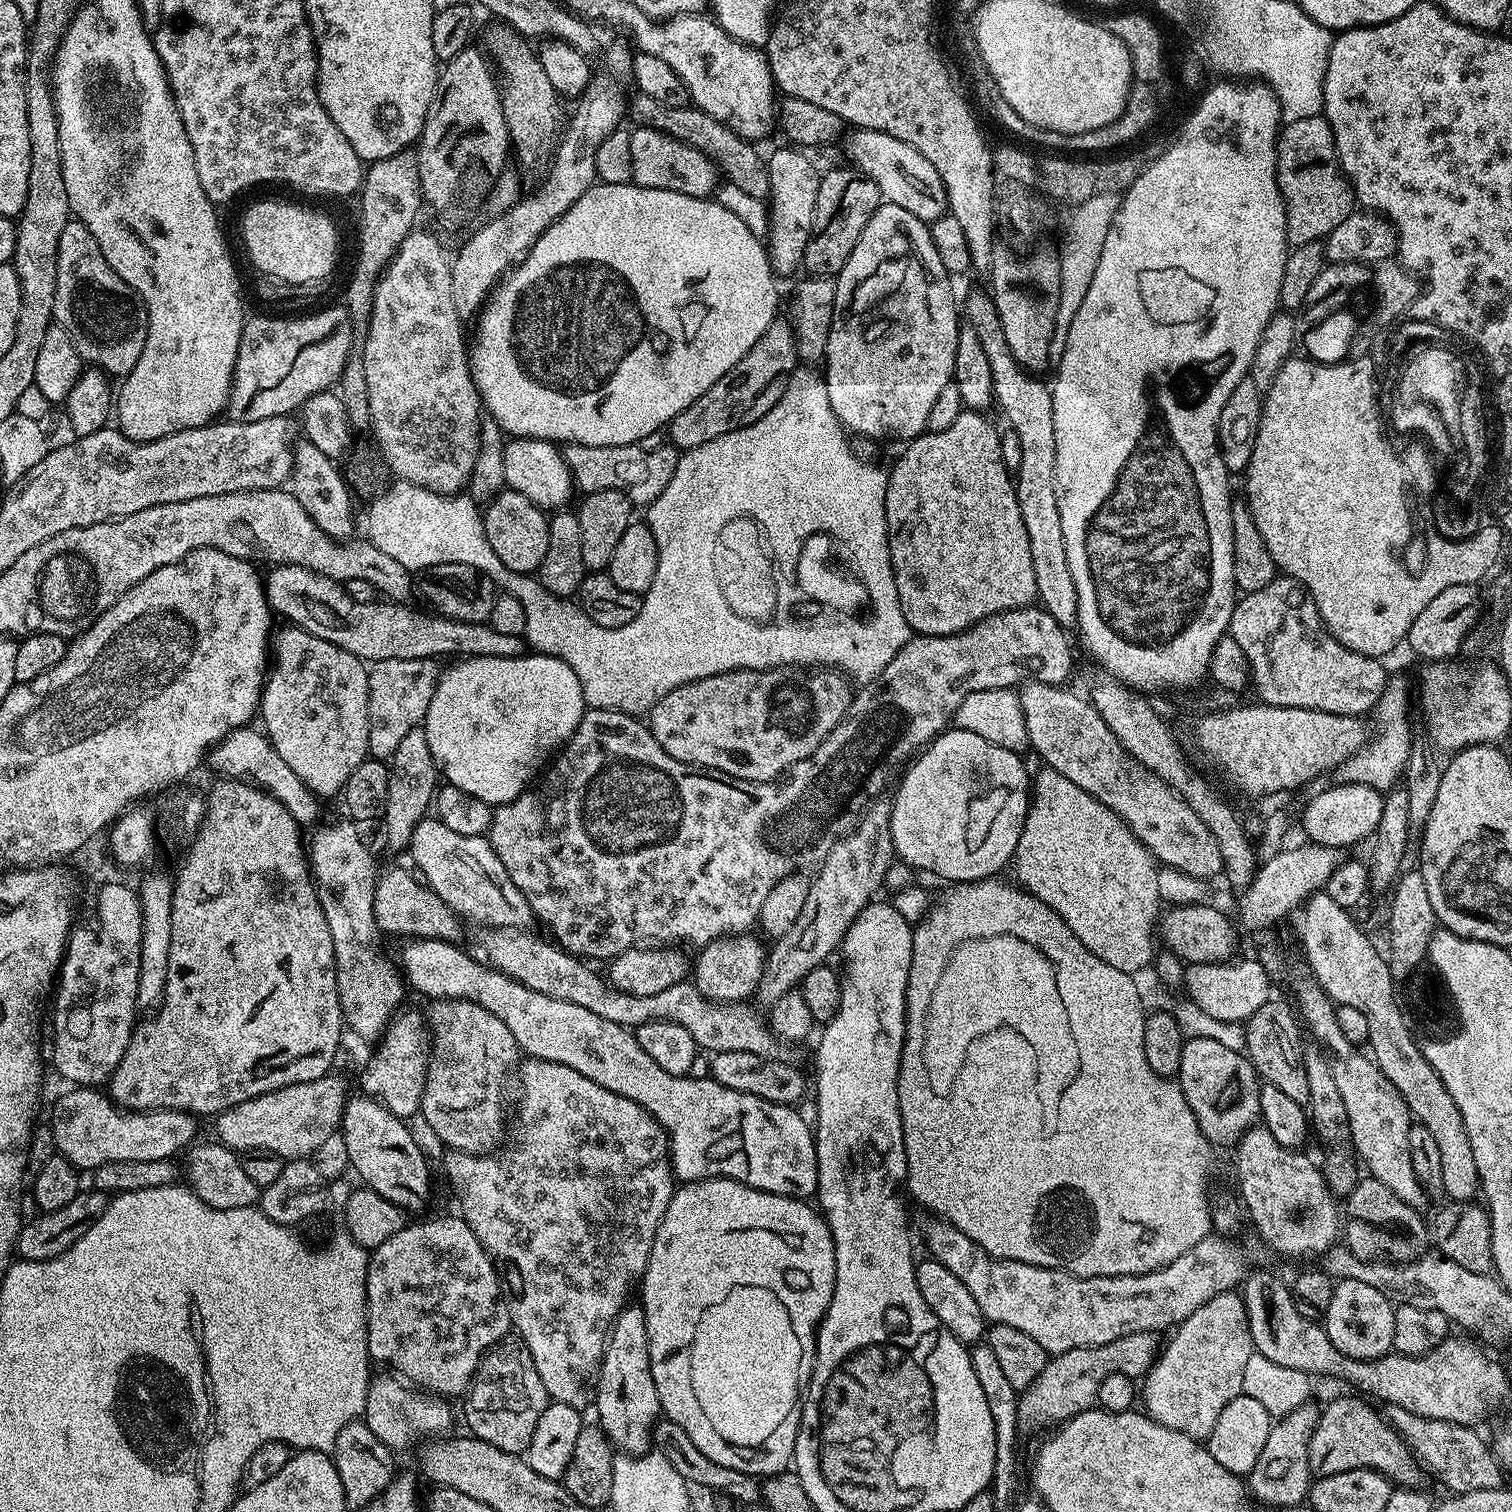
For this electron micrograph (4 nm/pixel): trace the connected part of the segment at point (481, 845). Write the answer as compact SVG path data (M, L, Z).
M436 816L425 817L414 830L408 847L417 868L424 874L423 881L435 890L449 909L482 928L531 929L534 917L530 902L510 882L506 866L493 850L491 841L485 836L464 836L452 831Z

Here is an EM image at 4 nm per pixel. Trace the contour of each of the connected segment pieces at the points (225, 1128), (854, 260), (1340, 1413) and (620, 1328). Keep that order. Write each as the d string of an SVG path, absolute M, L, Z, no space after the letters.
M329 1074L322 1078L314 1078L310 1082L298 1082L294 1086L282 1086L278 1090L270 1090L258 1098L250 1098L233 1108L227 1108L215 1117L215 1139L225 1148L231 1148L237 1154L250 1150L274 1150L284 1161L312 1158L319 1147L338 1132L344 1118L344 1106L349 1103L348 1084L337 1074Z
M882 202L878 210L866 222L866 230L862 230L862 238L858 238L858 246L854 246L854 254L846 258L846 266L842 266L839 276L835 277L836 297L834 298L834 314L830 322L830 338L826 342L824 359L822 361L822 375L826 382L826 390L830 394L830 406L834 414L839 418L841 425L849 433L857 432L855 435L860 438L867 438L873 442L884 440L900 440L907 442L915 440L917 436L923 436L930 418L930 409L938 399L938 394L947 384L952 383L954 374L954 350L958 348L958 334L962 327L961 321L956 321L958 316L958 300L952 293L950 273L942 266L938 253L931 241L931 230L923 220L914 218L910 210L902 210L902 206Z
M1340 1396L1337 1400L1330 1401L1328 1405L1323 1405L1308 1447L1309 1473L1319 1478L1330 1474L1342 1474L1346 1470L1369 1468L1387 1476L1393 1485L1419 1485L1422 1468L1408 1448L1408 1444L1381 1413L1379 1416L1364 1401L1367 1399L1352 1396Z
M629 1303L620 1311L604 1345L604 1361L596 1387L594 1409L598 1427L608 1436L613 1449L625 1456L646 1455L653 1447L652 1430L661 1419L660 1399L650 1374L650 1350L644 1321L644 1309L639 1303Z

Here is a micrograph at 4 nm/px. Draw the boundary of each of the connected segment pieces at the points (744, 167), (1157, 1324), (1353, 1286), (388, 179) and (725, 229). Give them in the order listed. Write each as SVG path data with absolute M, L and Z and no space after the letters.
M636 92L633 97L632 104L630 100L630 116L636 119L637 125L654 127L670 138L689 144L694 150L706 154L716 165L719 175L727 183L738 186L738 190L750 194L750 198L764 200L768 196L768 165L765 157L760 157L760 152L756 149L759 147L753 141L744 140L738 133L710 118L710 114L706 114L701 108L666 106L654 102L654 98L641 92Z
M932 1218L929 1221L929 1224L924 1228L924 1240L928 1243L927 1255L933 1260L942 1262L946 1266L946 1270L950 1270L950 1274L956 1275L958 1282L962 1282L962 1286L966 1286L966 1290L970 1290L970 1295L974 1298L974 1302L978 1302L978 1310L982 1310L985 1321L992 1324L1014 1326L1014 1330L1022 1330L1022 1334L1034 1338L1034 1342L1038 1342L1038 1346L1042 1346L1042 1350L1046 1350L1049 1354L1074 1350L1075 1348L1102 1346L1106 1342L1114 1342L1126 1334L1138 1334L1139 1332L1163 1333L1163 1328L1169 1327L1168 1329L1171 1329L1173 1326L1183 1322L1186 1318L1190 1318L1190 1314L1194 1314L1194 1310L1198 1310L1198 1306L1210 1302L1210 1298L1214 1298L1223 1292L1233 1291L1241 1283L1241 1280L1246 1274L1243 1250L1232 1241L1232 1238L1225 1238L1220 1234L1204 1236L1202 1242L1197 1242L1194 1246L1190 1246L1190 1250L1186 1250L1186 1254L1181 1254L1179 1258L1174 1258L1174 1262L1170 1262L1158 1270L1147 1272L1141 1276L1073 1276L1072 1273L1063 1272L1060 1268L1043 1268L1042 1266L1034 1266L1026 1262L1000 1260L997 1256L989 1256L976 1242L970 1238L966 1238L966 1234L962 1234L953 1224L947 1223L940 1218Z
M1342 1280L1333 1287L1330 1310L1326 1310L1322 1327L1328 1341L1342 1355L1355 1360L1376 1360L1393 1351L1395 1313L1393 1301L1374 1290L1374 1286L1366 1286L1366 1282L1357 1280Z
M405 150L386 160L367 165L360 200L360 253L356 256L356 276L348 280L343 303L353 321L364 322L372 315L372 299L384 267L390 263L398 246L417 227L416 215L422 209L418 162L415 151Z
M597 182L592 185L590 190L586 190L586 194L582 194L582 198L578 198L578 202L574 202L574 206L570 206L570 210L566 210L566 214L562 214L562 218L558 218L544 231L542 238L538 238L538 242L534 242L527 258L516 265L493 288L492 295L484 301L484 306L480 309L478 319L475 321L475 324L477 323L476 345L471 345L470 348L472 380L476 383L476 391L480 394L481 405L486 409L487 415L496 420L502 432L512 438L551 440L560 446L569 444L581 444L582 446L640 444L644 442L647 436L654 435L659 428L660 431L667 429L668 423L675 416L682 414L682 410L686 410L694 401L702 398L702 394L706 394L706 390L710 390L710 386L714 386L714 382L718 382L718 378L722 378L722 374L726 374L738 362L742 362L742 358L748 353L750 346L754 346L754 342L758 342L758 338L762 338L762 334L766 334L768 327L778 318L779 312L776 311L780 308L780 292L776 289L776 280L778 281L778 276L777 273L772 271L772 261L768 259L768 249L765 241L761 237L750 234L749 228L735 214L730 214L730 210L726 210L726 206L717 204L715 199L691 196L674 190L643 188L641 184L631 182L627 184L602 184Z

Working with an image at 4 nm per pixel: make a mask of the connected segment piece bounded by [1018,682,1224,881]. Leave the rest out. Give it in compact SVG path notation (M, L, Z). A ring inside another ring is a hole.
M1028 682L1019 689L1022 714L1025 716L1028 743L1031 751L1036 751L1044 759L1049 768L1058 770L1074 786L1082 786L1086 794L1098 798L1110 810L1114 810L1124 820L1124 825L1140 839L1163 867L1182 870L1191 876L1207 881L1208 876L1223 873L1222 850L1218 850L1218 842L1210 830L1206 830L1206 822L1186 806L1186 802L1162 778L1158 778L1146 766L1142 766L1122 745L1118 738L1102 722L1098 710L1094 710L1091 699L1075 696L1064 686L1055 684L1038 684Z

